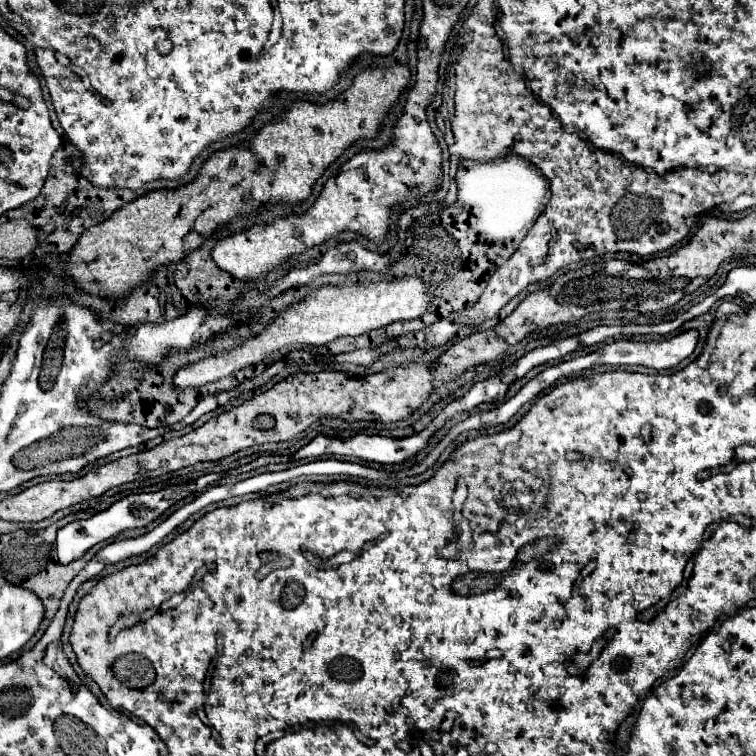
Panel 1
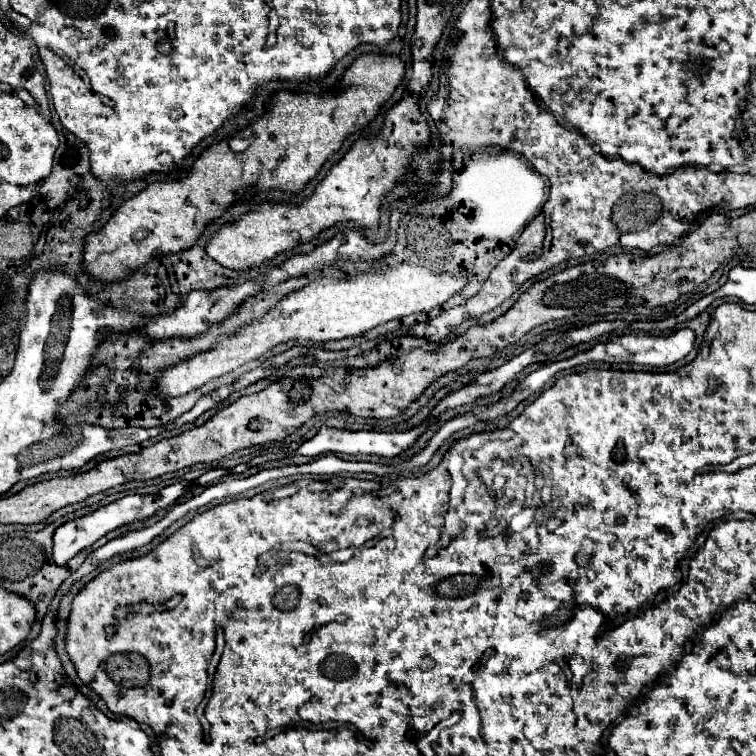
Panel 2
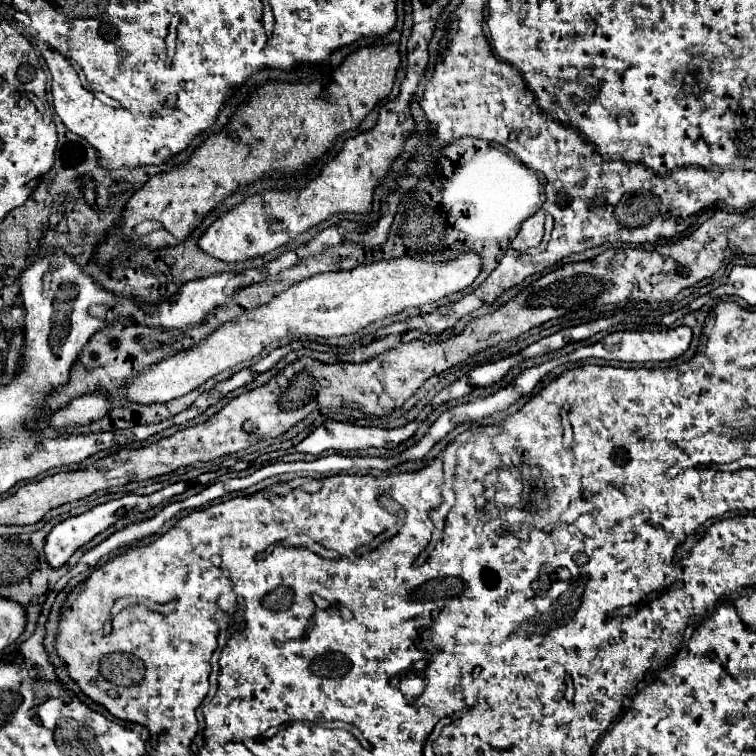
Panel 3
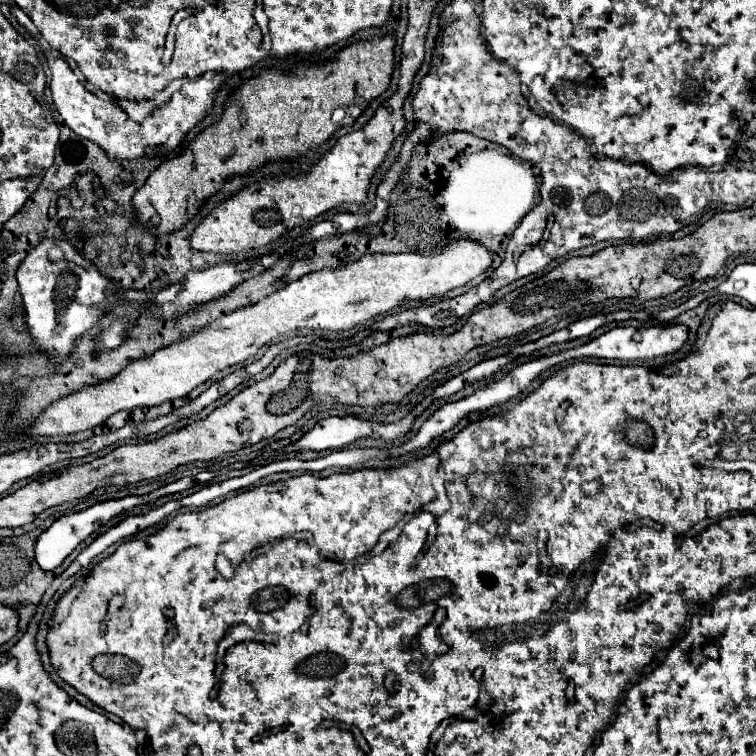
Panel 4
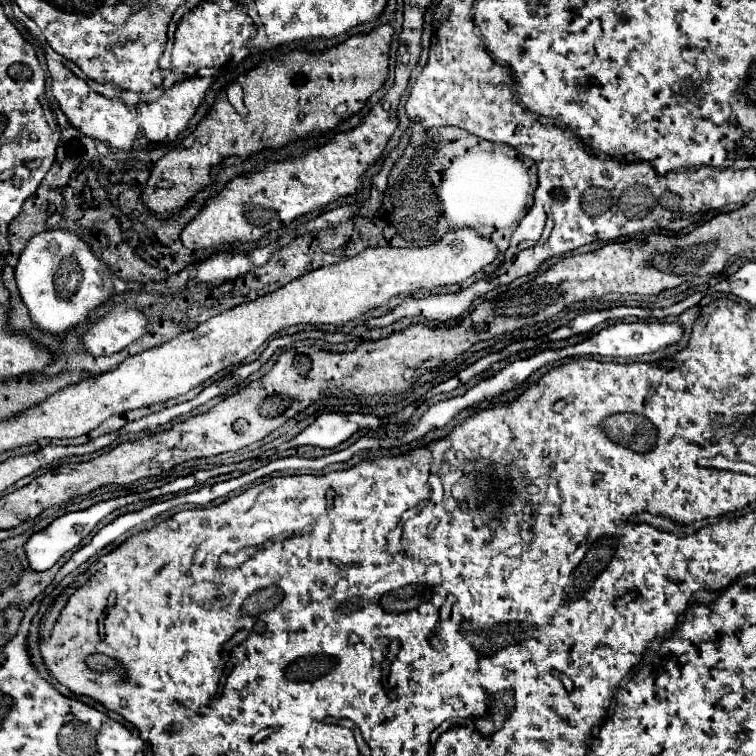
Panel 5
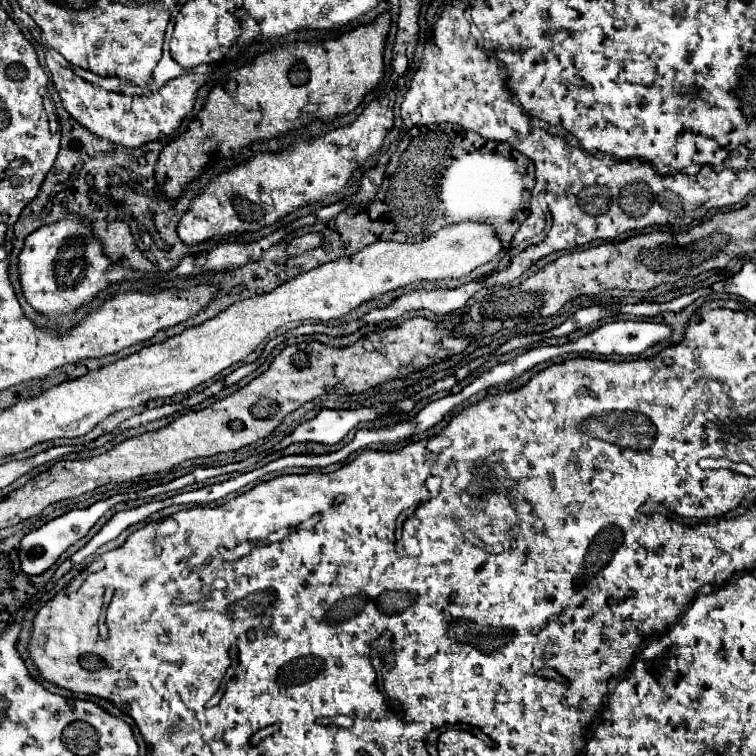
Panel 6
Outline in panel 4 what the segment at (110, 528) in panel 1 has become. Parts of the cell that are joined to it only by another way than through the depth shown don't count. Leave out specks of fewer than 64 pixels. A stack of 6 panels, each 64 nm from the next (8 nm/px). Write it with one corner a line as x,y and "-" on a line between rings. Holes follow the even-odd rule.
183,477
182,479
158,488
154,490
154,492
150,492
150,494
146,494
146,496
136,496
130,495
126,496
126,498
120,498
120,500
108,500
108,502
100,502
100,504
94,504
94,506
90,506
90,508
86,508
86,510
82,510
82,512
74,512
74,514
66,514
66,516
60,516
46,532
42,532
38,538
36,538
36,542
34,542
34,552
36,552
36,562
38,562
38,566
42,568
42,570
54,570
54,568
58,568
60,564
62,564
62,560
80,544
80,542
84,542
92,532
96,532
100,526
104,526
106,522
108,522
108,518
112,518
112,516
118,516
118,514
122,514
124,510
130,510
130,508
134,508
134,506
138,506
138,504
148,504
148,502
154,502
163,496
180,493
195,484
195,480
192,477

